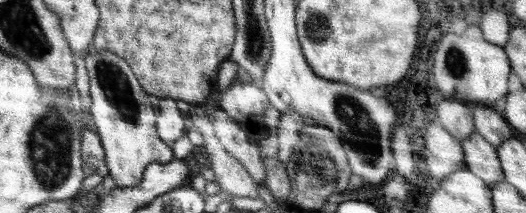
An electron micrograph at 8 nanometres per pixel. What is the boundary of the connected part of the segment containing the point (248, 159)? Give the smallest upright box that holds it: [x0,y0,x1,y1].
[211,108,267,185]

